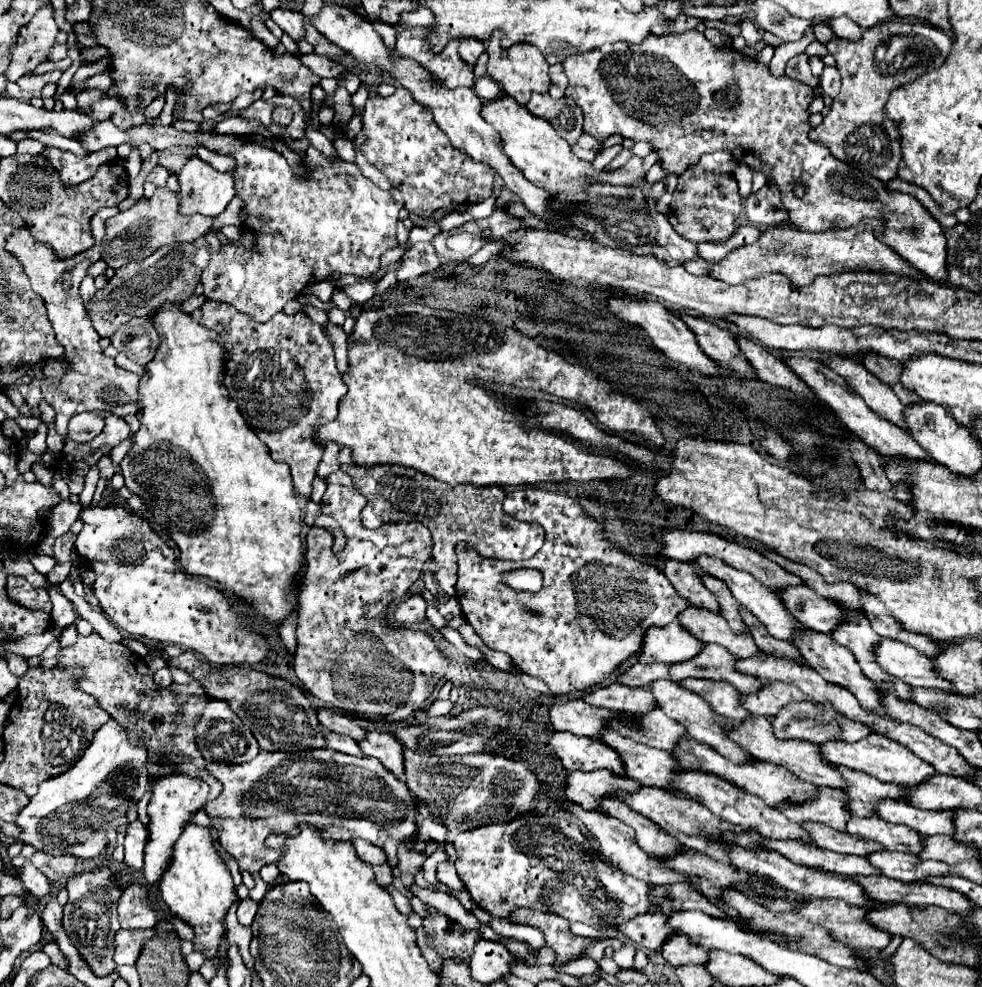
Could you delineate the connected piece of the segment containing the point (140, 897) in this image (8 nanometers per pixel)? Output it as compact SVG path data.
M131 884L121 900L117 902L117 918L121 928L127 930L147 930L155 928L157 918L153 916L153 904L149 904L145 896L145 888L139 884Z

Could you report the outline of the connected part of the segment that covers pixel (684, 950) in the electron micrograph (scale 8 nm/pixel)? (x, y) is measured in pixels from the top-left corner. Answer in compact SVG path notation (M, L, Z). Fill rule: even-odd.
M673 934L661 948L663 958L673 964L673 966L683 966L683 964L705 964L709 962L711 948L701 946L691 942L683 934Z

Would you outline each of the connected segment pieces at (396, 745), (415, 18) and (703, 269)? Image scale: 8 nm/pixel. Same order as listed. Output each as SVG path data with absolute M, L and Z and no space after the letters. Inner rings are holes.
M367 732L367 738L359 744L359 748L363 750L363 754L377 758L397 778L405 776L405 772L403 772L403 746L391 734Z
M419 8L417 12L403 14L403 24L397 26L395 30L397 30L397 34L399 34L399 32L403 32L403 30L407 30L407 28L413 28L413 26L425 26L425 28L429 28L431 24L435 24L433 12L427 10L427 8Z
M702 258L688 260L684 263L685 269L694 275L697 276L709 276L711 263L703 260Z

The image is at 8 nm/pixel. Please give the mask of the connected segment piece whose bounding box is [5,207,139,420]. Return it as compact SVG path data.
M118 207L101 208L101 212L97 212L97 216L91 220L91 228L97 238L95 246L67 260L59 258L51 244L33 238L29 228L19 228L7 236L7 244L5 244L7 252L21 262L25 274L29 276L33 292L45 300L55 338L65 348L63 362L69 364L67 372L61 378L44 376L41 380L43 400L55 410L57 416L61 414L61 418L69 416L71 420L71 416L87 410L113 412L121 418L127 414L139 412L139 392L137 392L139 376L119 368L113 358L107 358L103 354L103 348L99 346L99 334L93 330L91 320L85 316L85 310L83 310L85 306L79 292L79 284L87 276L87 268L99 260L97 256L99 242L101 242L101 236L105 234L103 222L119 212Z

